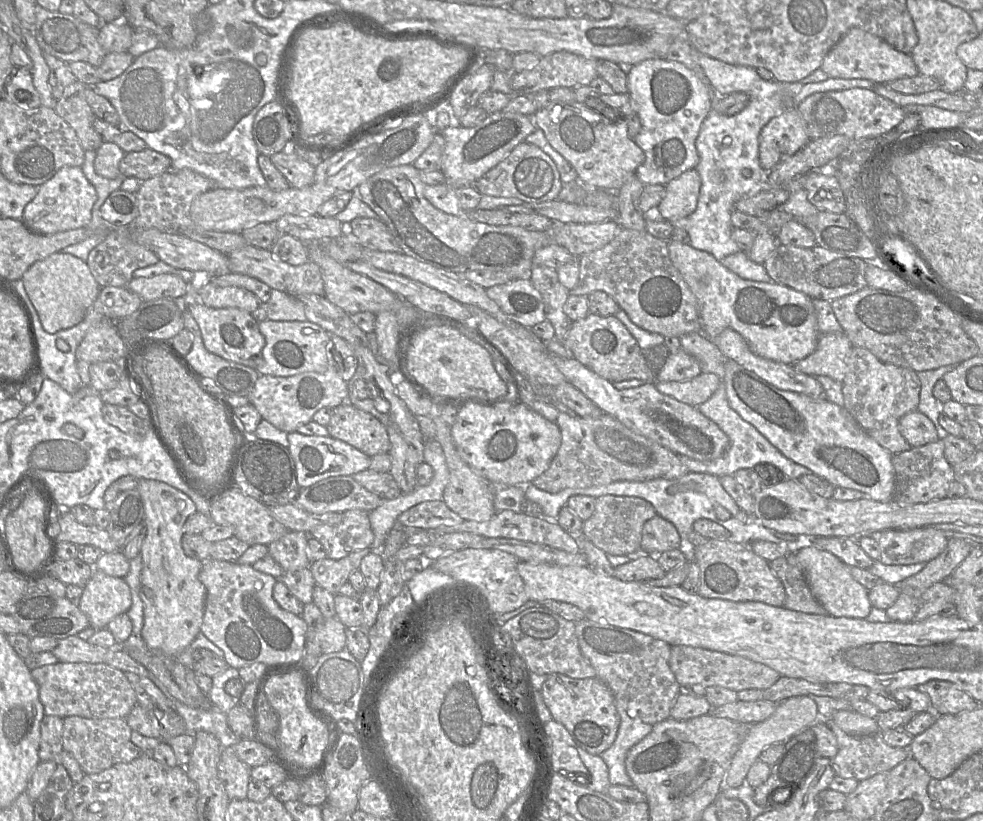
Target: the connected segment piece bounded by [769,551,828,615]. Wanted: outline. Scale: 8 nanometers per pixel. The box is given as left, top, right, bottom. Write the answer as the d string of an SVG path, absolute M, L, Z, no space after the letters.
M795 551L769 562L771 570L782 582L786 600L784 608L808 614L828 615L814 598L804 573L796 560Z

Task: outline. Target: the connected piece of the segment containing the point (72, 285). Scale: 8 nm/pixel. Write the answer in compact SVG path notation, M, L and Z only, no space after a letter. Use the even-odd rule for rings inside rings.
M61 251L33 263L23 274L21 281L43 329L49 334L82 322L101 289L86 261Z

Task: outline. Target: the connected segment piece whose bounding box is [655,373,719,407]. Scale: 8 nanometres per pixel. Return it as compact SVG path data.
M713 373L700 375L682 382L656 382L656 389L684 404L698 407L706 402L719 387L719 377Z

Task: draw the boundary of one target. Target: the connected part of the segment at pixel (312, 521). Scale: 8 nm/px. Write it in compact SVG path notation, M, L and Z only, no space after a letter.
M294 504L269 507L272 516L289 531L308 533L317 525L335 525L342 520L343 512L314 514L297 508Z

